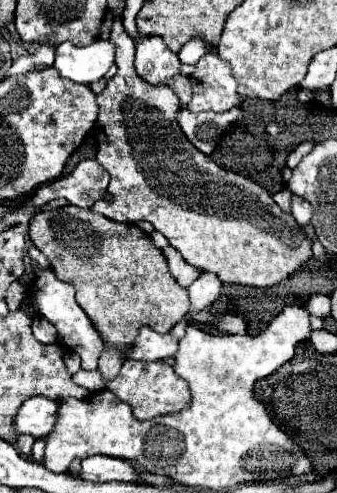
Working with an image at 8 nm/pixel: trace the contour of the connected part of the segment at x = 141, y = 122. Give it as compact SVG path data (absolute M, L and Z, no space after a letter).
M120 20L114 22L110 38L116 44L118 72L96 96L96 102L100 106L96 120L96 160L110 174L108 192L114 196L114 200L100 200L92 206L92 210L118 222L150 222L154 230L162 232L168 238L170 246L176 248L188 264L196 266L198 270L218 274L222 282L266 288L288 278L312 256L310 240L306 238L304 230L296 224L292 214L286 214L278 208L278 204L262 186L240 174L220 168L210 156L202 154L186 140L176 122L180 100L168 86L146 84L146 80L134 72L134 42L126 34Z

